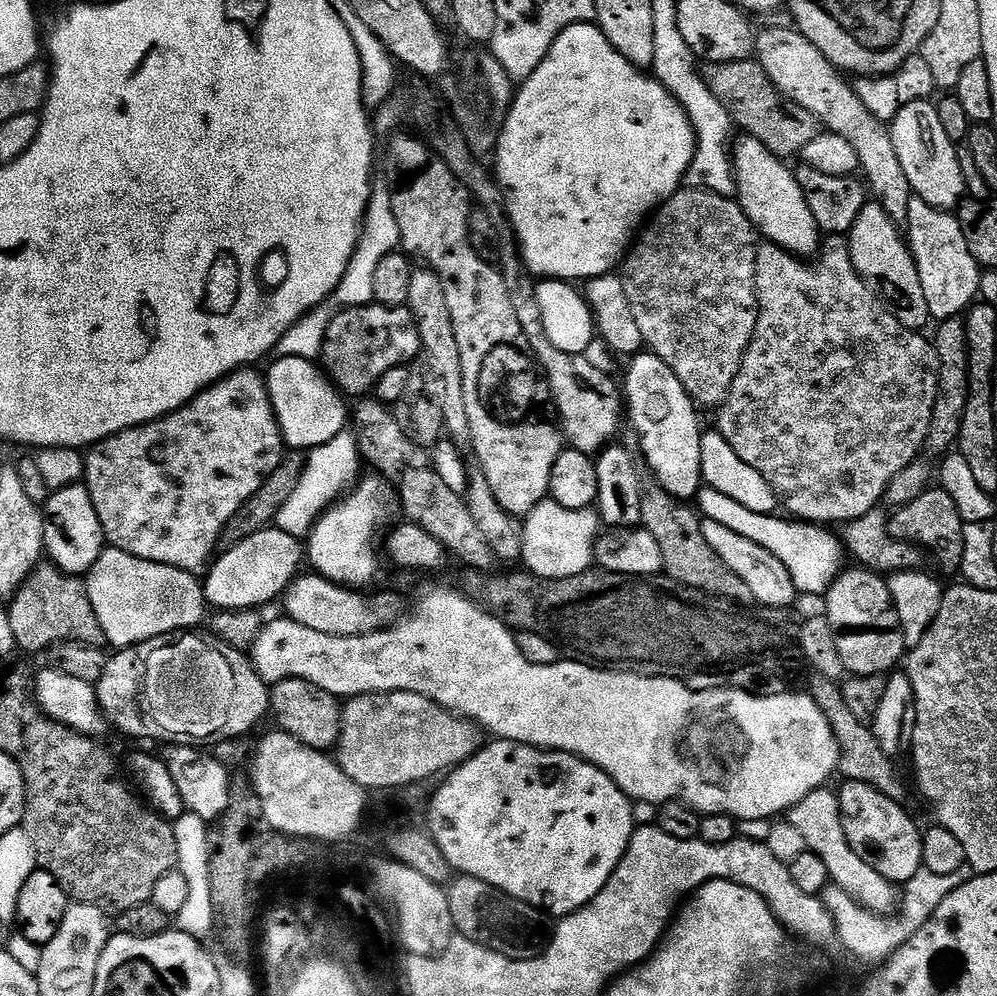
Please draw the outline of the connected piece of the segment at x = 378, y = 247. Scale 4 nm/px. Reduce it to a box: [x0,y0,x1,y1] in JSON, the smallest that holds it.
[275,187,400,361]

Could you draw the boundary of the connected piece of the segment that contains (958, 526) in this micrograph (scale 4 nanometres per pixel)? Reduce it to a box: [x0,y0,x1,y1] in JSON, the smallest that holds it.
[888,486,964,573]

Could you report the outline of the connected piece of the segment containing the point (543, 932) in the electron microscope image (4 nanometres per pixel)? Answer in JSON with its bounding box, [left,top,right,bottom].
[447,875,553,960]

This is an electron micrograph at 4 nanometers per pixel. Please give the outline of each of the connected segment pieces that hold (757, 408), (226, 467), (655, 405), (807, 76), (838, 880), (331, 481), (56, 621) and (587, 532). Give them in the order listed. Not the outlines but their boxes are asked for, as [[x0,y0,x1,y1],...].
[[718,234,939,526],[84,367,285,574],[623,350,704,502],[754,27,914,226],[786,787,898,914],[274,430,362,537],[8,562,105,652],[522,498,602,578]]

